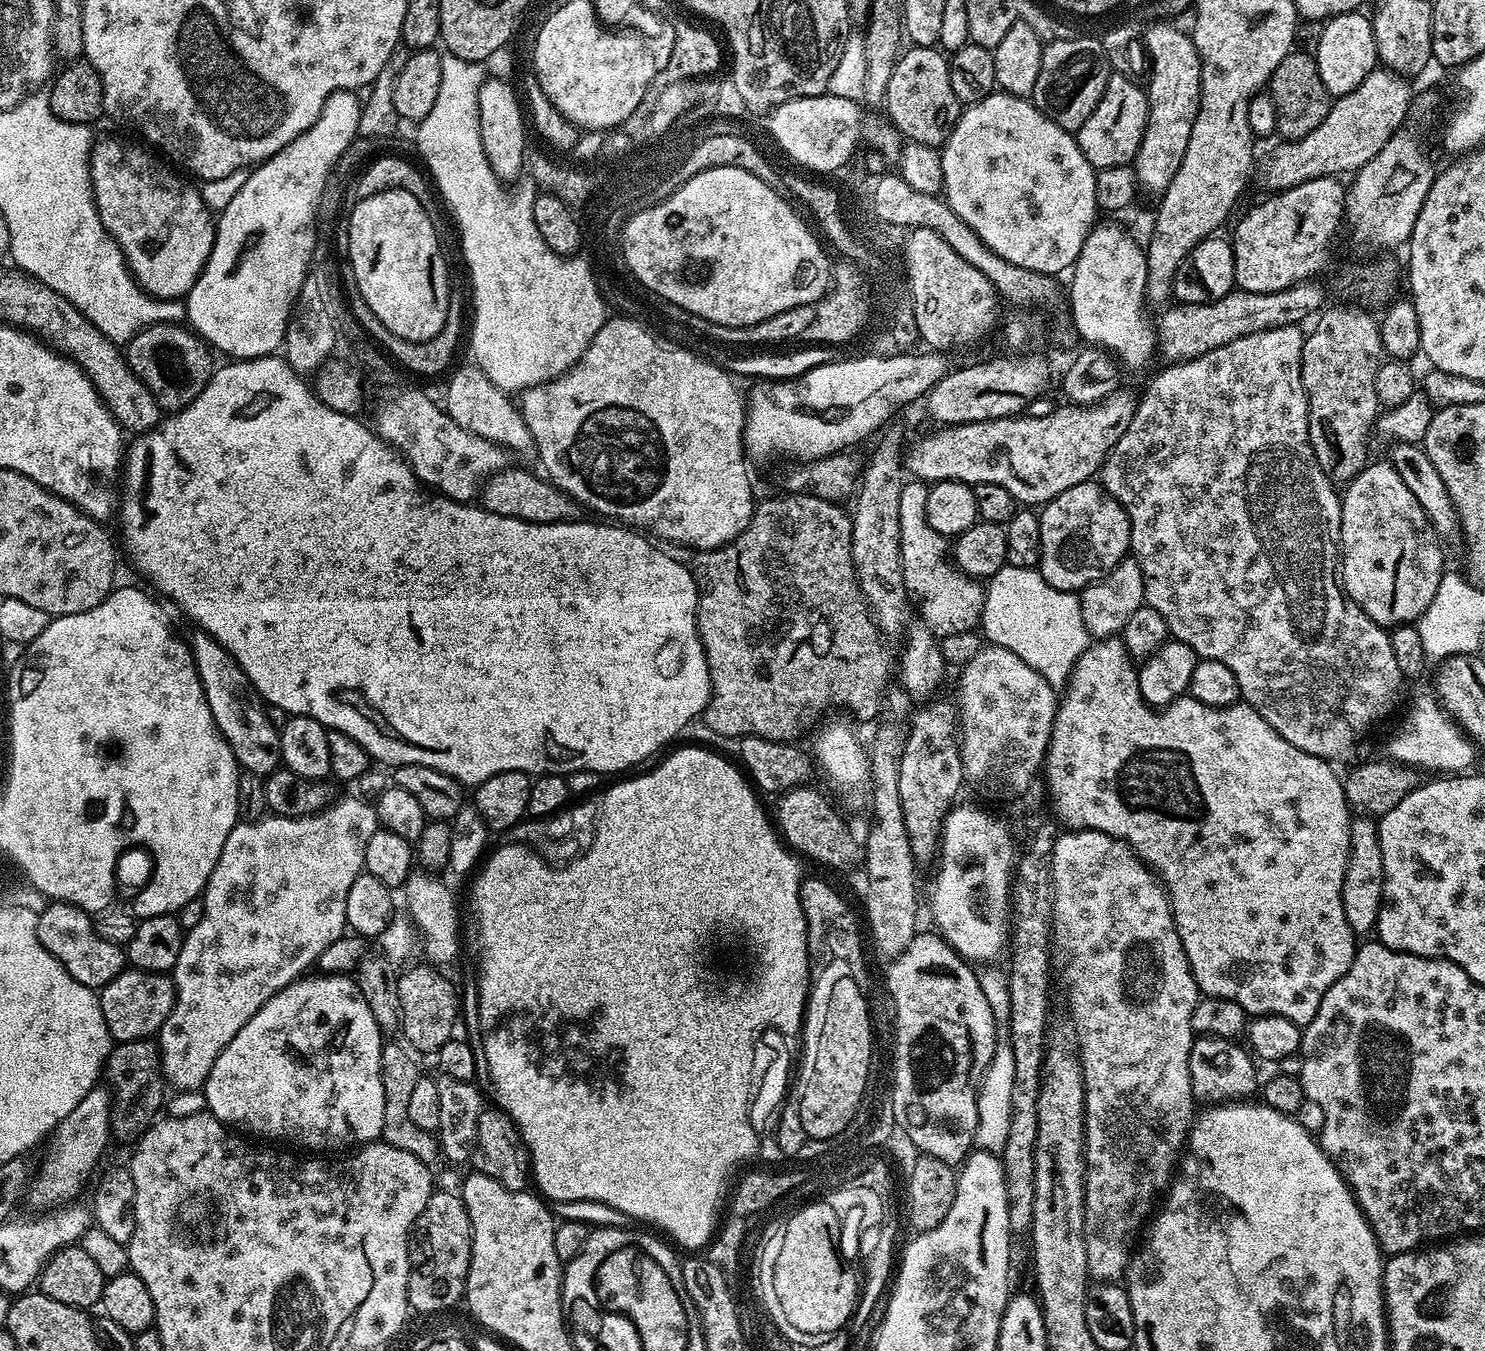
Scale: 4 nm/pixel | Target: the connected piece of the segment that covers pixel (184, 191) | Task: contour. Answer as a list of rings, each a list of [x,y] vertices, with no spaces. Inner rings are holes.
[[[97,139],[92,145],[92,193],[102,224],[123,249],[128,268],[140,287],[160,300],[184,298],[208,261],[216,237],[214,216],[205,206],[195,183],[187,184],[183,175],[175,176],[171,172],[173,169],[163,159],[155,160],[151,156],[153,153],[148,152],[132,144],[123,144],[120,140]]]

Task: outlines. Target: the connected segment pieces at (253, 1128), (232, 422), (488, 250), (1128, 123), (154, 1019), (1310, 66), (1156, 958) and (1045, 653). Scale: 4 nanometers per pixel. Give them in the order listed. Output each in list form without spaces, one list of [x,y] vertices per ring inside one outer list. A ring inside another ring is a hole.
[[[313,974],[305,975],[299,980],[293,980],[278,994],[271,996],[267,1002],[234,1034],[234,1038],[218,1054],[214,1066],[208,1075],[208,1081],[204,1084],[202,1095],[208,1099],[207,1111],[211,1112],[217,1120],[225,1126],[241,1124],[248,1132],[256,1136],[265,1136],[268,1140],[281,1140],[284,1144],[293,1144],[296,1148],[309,1148],[312,1154],[332,1154],[335,1148],[348,1148],[363,1146],[381,1139],[384,1123],[382,1122],[382,1110],[384,1109],[384,1095],[382,1094],[382,1078],[380,1077],[380,1049],[382,1047],[382,1030],[362,994],[358,990],[355,979],[348,974]]]
[[[273,354],[273,355],[270,355],[270,356],[259,356],[259,357],[258,357],[258,358],[254,358],[254,359],[253,359],[253,360],[237,360],[237,361],[235,361],[235,362],[228,362],[228,365],[226,365],[226,366],[225,366],[225,368],[220,368],[220,367],[217,367],[217,368],[216,368],[216,369],[215,369],[215,371],[213,371],[213,373],[212,373],[212,377],[211,377],[211,378],[210,378],[210,382],[209,382],[209,383],[208,383],[208,385],[207,385],[207,386],[206,386],[206,390],[202,390],[202,394],[198,394],[198,398],[197,398],[197,399],[196,399],[196,400],[195,400],[195,401],[194,401],[194,402],[192,402],[192,403],[191,403],[191,404],[190,404],[190,406],[186,406],[186,407],[185,407],[185,408],[183,408],[183,409],[182,409],[182,411],[181,411],[181,412],[177,412],[177,413],[175,413],[175,414],[172,414],[172,415],[169,415],[169,416],[168,416],[168,417],[167,417],[167,419],[165,419],[165,420],[164,420],[164,421],[163,421],[163,424],[162,424],[162,427],[161,427],[161,428],[160,428],[160,429],[159,429],[159,430],[157,430],[157,431],[155,431],[155,432],[146,432],[146,433],[143,433],[143,434],[140,434],[140,435],[137,435],[137,436],[136,436],[136,437],[135,437],[135,439],[133,439],[133,440],[136,440],[136,441],[134,441],[134,442],[133,442],[133,444],[132,444],[132,441],[131,441],[131,444],[130,444],[130,459],[129,459],[129,460],[128,460],[128,461],[127,461],[127,464],[126,464],[126,468],[129,468],[129,470],[130,470],[130,471],[132,471],[132,472],[133,472],[133,474],[134,474],[134,475],[136,475],[136,476],[140,476],[140,475],[142,475],[142,474],[143,474],[143,472],[144,472],[144,467],[146,467],[146,466],[147,466],[147,464],[148,464],[148,481],[146,481],[146,482],[145,482],[145,484],[144,484],[144,485],[142,485],[142,486],[141,486],[141,488],[136,488],[136,489],[134,489],[134,490],[133,490],[133,492],[132,492],[132,513],[130,513],[130,514],[129,514],[129,516],[128,516],[128,517],[126,517],[126,518],[125,518],[125,520],[124,520],[124,536],[125,536],[125,538],[126,538],[126,539],[128,539],[128,548],[129,548],[129,550],[130,550],[130,551],[132,551],[132,556],[133,556],[133,558],[134,558],[134,559],[136,559],[136,564],[137,564],[137,566],[138,566],[138,567],[140,567],[140,568],[141,568],[141,570],[142,570],[142,571],[144,571],[144,572],[145,572],[145,574],[146,574],[146,575],[148,575],[148,576],[149,576],[149,578],[150,578],[150,579],[152,579],[152,580],[153,580],[153,582],[154,582],[154,583],[156,583],[156,588],[157,588],[157,590],[158,590],[158,591],[160,591],[160,592],[165,592],[165,594],[166,594],[166,595],[168,595],[168,596],[169,596],[169,598],[170,598],[170,599],[172,599],[172,600],[173,600],[173,602],[174,602],[174,603],[176,603],[176,604],[177,604],[177,606],[178,606],[178,607],[180,607],[180,608],[181,608],[181,610],[182,610],[182,611],[184,611],[184,612],[185,612],[185,614],[186,614],[186,615],[188,615],[188,616],[189,616],[189,618],[190,618],[190,619],[192,619],[192,620],[193,620],[193,622],[194,622],[194,623],[196,623],[196,625],[195,625],[195,627],[196,627],[196,628],[197,628],[197,629],[199,629],[199,631],[202,631],[202,632],[206,632],[206,633],[208,633],[208,635],[210,635],[210,636],[213,636],[213,637],[214,637],[214,639],[215,639],[215,640],[217,640],[217,642],[218,642],[218,643],[219,643],[219,644],[220,644],[220,645],[222,645],[222,646],[223,646],[223,648],[225,648],[225,649],[226,649],[226,651],[227,651],[227,652],[228,652],[228,653],[230,653],[230,654],[231,654],[231,655],[232,655],[232,657],[233,657],[233,658],[234,658],[234,659],[235,659],[235,660],[236,660],[236,661],[237,661],[237,662],[238,662],[238,666],[239,666],[239,667],[240,667],[240,669],[241,669],[241,670],[243,670],[243,672],[244,672],[244,673],[245,673],[245,674],[246,674],[246,678],[250,678],[250,682],[251,682],[251,683],[252,683],[252,686],[253,686],[253,688],[255,688],[255,689],[256,689],[256,694],[257,694],[257,697],[259,697],[259,699],[260,699],[260,700],[261,700],[261,701],[264,701],[264,702],[267,702],[267,703],[270,703],[270,704],[273,704],[273,705],[274,705],[274,706],[282,706],[282,710],[286,710],[286,711],[287,711],[287,712],[288,712],[288,714],[289,714],[289,717],[296,717],[296,716],[309,716],[309,717],[310,717],[310,718],[312,718],[312,719],[316,719],[316,720],[317,720],[317,722],[319,722],[319,723],[320,723],[320,724],[322,724],[322,725],[324,725],[324,727],[325,727],[325,728],[326,728],[326,729],[330,729],[330,728],[333,728],[333,729],[334,729],[334,730],[338,730],[338,731],[339,731],[339,732],[341,732],[341,733],[342,733],[342,734],[350,734],[350,738],[354,738],[354,742],[358,742],[358,746],[362,746],[362,747],[363,747],[363,748],[365,748],[365,749],[366,749],[366,751],[367,751],[367,752],[368,752],[368,753],[370,753],[370,754],[371,754],[371,755],[372,755],[372,758],[373,758],[373,761],[376,761],[376,762],[379,762],[379,763],[380,763],[380,760],[381,760],[381,762],[382,762],[382,763],[384,763],[384,764],[388,764],[388,765],[387,765],[387,766],[395,766],[395,765],[398,765],[398,764],[417,764],[417,765],[418,765],[418,766],[430,766],[430,767],[431,767],[431,768],[433,768],[433,769],[434,769],[434,770],[438,770],[438,771],[439,771],[439,772],[441,772],[441,773],[442,773],[442,774],[446,774],[446,775],[447,775],[447,776],[449,776],[449,777],[450,777],[450,778],[454,778],[454,779],[455,779],[455,780],[457,780],[457,782],[458,782],[458,783],[460,783],[460,784],[461,784],[461,785],[462,785],[462,786],[468,786],[468,784],[469,784],[469,786],[475,786],[475,785],[477,785],[477,784],[481,784],[481,783],[482,783],[482,782],[486,782],[486,778],[490,778],[490,777],[491,777],[491,776],[493,776],[493,775],[494,775],[494,774],[498,774],[498,773],[499,773],[499,772],[526,772],[526,773],[529,773],[529,774],[571,774],[571,773],[574,773],[574,772],[598,772],[598,773],[601,773],[601,774],[607,774],[607,772],[624,772],[624,771],[626,771],[626,770],[627,770],[627,768],[632,768],[632,767],[634,767],[634,766],[635,766],[635,764],[640,764],[640,763],[642,763],[642,762],[643,762],[643,760],[644,760],[644,759],[646,759],[646,758],[647,758],[647,756],[652,756],[652,755],[654,755],[654,754],[655,754],[655,752],[656,752],[656,751],[658,751],[658,750],[659,750],[659,748],[660,748],[660,747],[662,747],[662,746],[663,746],[663,744],[668,744],[668,743],[670,743],[670,742],[671,742],[671,740],[672,740],[672,739],[674,739],[674,738],[675,738],[675,736],[676,736],[676,735],[678,735],[678,734],[679,734],[679,732],[680,732],[680,731],[682,731],[682,730],[683,730],[683,728],[684,728],[684,727],[686,727],[686,726],[687,726],[687,724],[688,724],[688,723],[690,723],[690,722],[691,722],[691,720],[692,720],[692,719],[694,719],[694,718],[695,718],[695,716],[696,716],[696,719],[697,719],[697,717],[699,717],[699,716],[700,716],[700,715],[701,715],[701,713],[703,713],[703,711],[704,711],[704,707],[706,707],[706,706],[707,706],[707,705],[708,705],[708,699],[709,699],[709,698],[711,698],[711,696],[712,696],[712,675],[711,675],[711,674],[710,674],[710,670],[709,670],[709,669],[708,669],[708,663],[707,663],[707,662],[706,662],[706,654],[705,654],[705,653],[704,653],[704,647],[703,647],[703,646],[702,646],[702,642],[701,642],[701,641],[700,641],[700,632],[699,632],[699,631],[698,631],[698,630],[697,630],[697,628],[696,628],[696,610],[697,610],[697,607],[698,607],[698,589],[697,589],[697,587],[696,587],[696,577],[695,577],[695,576],[693,576],[693,575],[692,575],[692,573],[691,573],[691,571],[689,571],[689,569],[688,569],[688,568],[687,568],[687,567],[685,567],[685,565],[684,565],[684,568],[683,568],[683,566],[682,566],[682,565],[680,565],[680,564],[679,564],[679,562],[678,562],[678,561],[676,561],[676,560],[675,560],[675,558],[674,558],[674,557],[672,557],[672,556],[667,556],[667,554],[666,554],[666,553],[664,553],[664,552],[663,552],[663,550],[662,550],[662,549],[660,549],[660,548],[655,548],[655,546],[654,546],[654,545],[652,545],[652,544],[651,544],[651,542],[650,542],[650,541],[648,541],[648,540],[647,540],[647,538],[646,538],[646,537],[644,537],[644,536],[647,536],[647,535],[644,535],[644,534],[641,534],[641,533],[640,533],[640,532],[639,532],[639,531],[636,531],[636,530],[633,530],[633,529],[632,529],[632,528],[631,528],[631,527],[628,527],[628,526],[621,526],[621,525],[620,525],[620,524],[619,524],[619,523],[616,523],[616,522],[600,522],[600,523],[604,523],[604,524],[591,524],[591,522],[590,522],[590,521],[588,521],[588,520],[584,520],[584,519],[585,519],[585,518],[577,518],[577,519],[574,519],[574,520],[569,520],[569,521],[567,521],[567,522],[565,522],[565,523],[563,523],[563,524],[531,524],[531,523],[530,523],[530,522],[526,522],[526,521],[525,521],[525,520],[519,520],[519,519],[518,519],[518,518],[506,518],[506,517],[505,517],[505,516],[503,516],[503,515],[502,515],[502,514],[494,514],[494,513],[493,513],[493,512],[490,512],[490,511],[488,511],[488,509],[487,509],[487,508],[485,508],[485,507],[483,507],[483,506],[477,506],[477,508],[472,508],[472,507],[476,507],[476,506],[473,506],[473,505],[472,505],[472,504],[471,504],[471,503],[468,503],[468,502],[457,502],[457,501],[454,501],[454,500],[449,500],[449,499],[448,499],[448,497],[447,497],[447,496],[442,496],[442,495],[439,495],[439,494],[433,494],[433,493],[432,493],[432,492],[431,492],[431,491],[428,491],[428,490],[425,490],[425,489],[424,489],[424,488],[423,488],[423,487],[422,487],[422,485],[421,485],[421,483],[420,483],[420,481],[419,481],[419,480],[417,480],[417,479],[416,479],[416,475],[415,475],[415,474],[414,474],[414,473],[412,473],[412,469],[411,469],[411,468],[409,468],[409,466],[408,466],[408,463],[406,463],[406,462],[405,462],[405,461],[404,461],[404,457],[403,457],[403,456],[401,456],[401,455],[399,455],[399,454],[397,454],[397,453],[396,453],[396,452],[395,452],[395,451],[393,451],[393,449],[391,449],[391,448],[389,448],[389,447],[388,447],[388,445],[387,445],[387,444],[385,444],[385,443],[384,443],[384,441],[383,441],[383,440],[381,440],[381,439],[380,439],[380,437],[379,437],[379,436],[377,436],[377,435],[376,435],[376,433],[375,433],[375,431],[373,431],[373,429],[372,429],[372,428],[371,428],[371,427],[369,427],[369,425],[368,425],[368,428],[367,428],[367,426],[366,426],[366,425],[364,425],[364,424],[359,424],[359,422],[358,422],[358,421],[356,421],[356,419],[357,419],[357,417],[356,417],[356,416],[355,416],[355,415],[352,415],[352,414],[349,414],[349,413],[346,413],[346,412],[339,412],[339,411],[338,411],[338,410],[334,410],[334,409],[333,409],[333,408],[327,408],[327,406],[325,406],[325,404],[323,404],[323,403],[322,403],[322,401],[321,401],[321,400],[320,400],[320,398],[319,398],[319,395],[317,395],[317,393],[316,393],[316,392],[315,392],[315,391],[313,391],[313,389],[312,389],[312,392],[311,392],[311,390],[310,390],[310,389],[308,389],[308,388],[307,388],[307,386],[306,386],[306,385],[304,385],[304,380],[305,380],[305,377],[304,377],[304,376],[303,376],[303,375],[301,375],[301,373],[299,373],[299,372],[295,372],[295,370],[293,370],[293,368],[291,368],[291,366],[290,366],[290,365],[289,365],[289,364],[288,364],[288,362],[287,362],[287,359],[285,359],[285,357],[284,357],[284,356],[283,356],[283,355],[280,355],[280,354]]]
[[[451,54],[441,55],[440,61],[442,86],[438,86],[438,99],[434,102],[434,110],[430,110],[427,118],[418,124],[420,156],[431,179],[440,181],[442,188],[439,192],[448,192],[444,204],[456,219],[454,224],[459,231],[464,263],[470,277],[470,304],[474,312],[476,308],[476,321],[470,324],[475,363],[503,392],[523,394],[529,388],[537,388],[564,375],[580,361],[594,334],[598,334],[605,322],[606,303],[597,288],[590,264],[576,260],[580,258],[575,255],[558,255],[543,241],[543,235],[538,234],[531,208],[533,193],[507,192],[505,181],[496,176],[490,166],[482,150],[478,122],[478,94],[486,79],[485,65],[472,58],[459,60]]]
[[[1113,74],[1106,82],[1106,90],[1094,114],[1090,114],[1080,131],[1075,133],[1082,154],[1097,170],[1131,165],[1136,159],[1148,121],[1148,94],[1134,80],[1131,75]]]
[[[125,970],[99,989],[98,995],[113,1041],[142,1040],[155,1037],[172,1013],[176,1001],[176,986],[173,977],[162,972]]]
[[[1311,51],[1289,52],[1282,62],[1278,62],[1278,70],[1268,80],[1267,95],[1271,96],[1276,111],[1276,132],[1281,141],[1301,140],[1310,134],[1310,130],[1318,130],[1322,126],[1322,118],[1330,114],[1334,97],[1326,90],[1326,82],[1322,82],[1322,74],[1318,74],[1316,57]]]
[[[1068,830],[1057,835],[1054,842],[1054,854],[1052,855],[1052,885],[1054,886],[1054,918],[1052,923],[1055,931],[1064,935],[1064,940],[1068,943],[1068,969],[1065,970],[1064,976],[1068,979],[1068,994],[1072,998],[1072,1010],[1076,1014],[1076,1024],[1074,1023],[1075,1031],[1078,1033],[1078,1047],[1080,1049],[1080,1063],[1084,1067],[1084,1139],[1086,1141],[1086,1171],[1084,1174],[1084,1237],[1086,1238],[1086,1262],[1088,1263],[1089,1273],[1097,1281],[1100,1282],[1116,1282],[1125,1275],[1130,1253],[1133,1251],[1134,1243],[1132,1244],[1132,1235],[1140,1228],[1140,1223],[1144,1219],[1149,1219],[1150,1213],[1153,1211],[1152,1203],[1156,1200],[1156,1195],[1163,1193],[1165,1189],[1171,1185],[1174,1179],[1174,1173],[1178,1168],[1178,1161],[1182,1155],[1182,1149],[1185,1147],[1188,1137],[1188,1130],[1194,1119],[1194,1111],[1192,1112],[1192,1104],[1194,1105],[1194,1097],[1192,1095],[1192,1083],[1190,1082],[1190,1050],[1194,1033],[1190,1026],[1190,1014],[1194,1014],[1194,1006],[1198,999],[1198,989],[1196,980],[1192,977],[1192,971],[1188,965],[1188,959],[1184,953],[1184,947],[1180,941],[1180,932],[1176,928],[1176,923],[1172,921],[1172,906],[1168,902],[1168,893],[1164,890],[1164,885],[1158,879],[1155,871],[1149,868],[1140,855],[1128,845],[1125,840],[1114,838],[1110,834],[1102,834],[1101,832],[1090,832],[1087,830]]]
[[[1004,565],[985,587],[980,630],[983,637],[997,648],[1010,650],[1028,666],[1038,670],[1052,688],[1063,689],[1071,679],[1077,662],[1088,649],[1091,636],[1082,620],[1080,599],[1075,593],[1058,591],[1042,578],[1039,569]]]

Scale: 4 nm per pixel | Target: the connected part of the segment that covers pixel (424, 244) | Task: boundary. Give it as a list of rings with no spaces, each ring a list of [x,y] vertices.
[[[386,190],[370,198],[362,198],[353,203],[352,212],[347,213],[349,220],[349,252],[347,261],[352,264],[354,278],[366,306],[398,338],[407,340],[429,340],[442,330],[446,322],[448,308],[448,267],[439,252],[436,237],[437,228],[432,225],[427,212],[406,190]]]

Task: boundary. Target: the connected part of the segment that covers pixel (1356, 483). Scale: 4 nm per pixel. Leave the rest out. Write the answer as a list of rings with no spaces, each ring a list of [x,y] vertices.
[[[1390,462],[1384,464],[1369,463],[1361,472],[1347,481],[1345,490],[1342,492],[1340,502],[1340,543],[1338,545],[1338,579],[1343,587],[1344,595],[1349,600],[1353,600],[1360,609],[1363,610],[1376,624],[1385,630],[1392,630],[1395,624],[1408,624],[1419,621],[1420,615],[1430,606],[1430,602],[1434,598],[1434,594],[1440,585],[1440,579],[1444,577],[1446,565],[1444,565],[1444,552],[1440,549],[1442,544],[1441,537],[1437,536],[1432,523],[1428,521],[1428,515],[1422,510],[1422,506],[1418,506],[1418,498],[1414,498],[1414,494],[1410,494],[1406,482],[1402,482],[1402,478],[1398,476],[1398,470],[1394,470],[1394,466]]]

